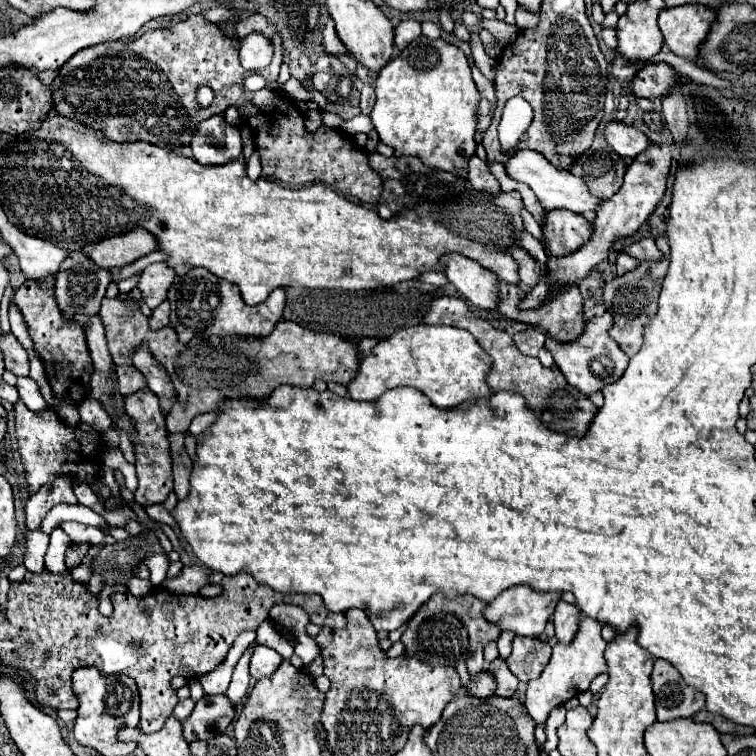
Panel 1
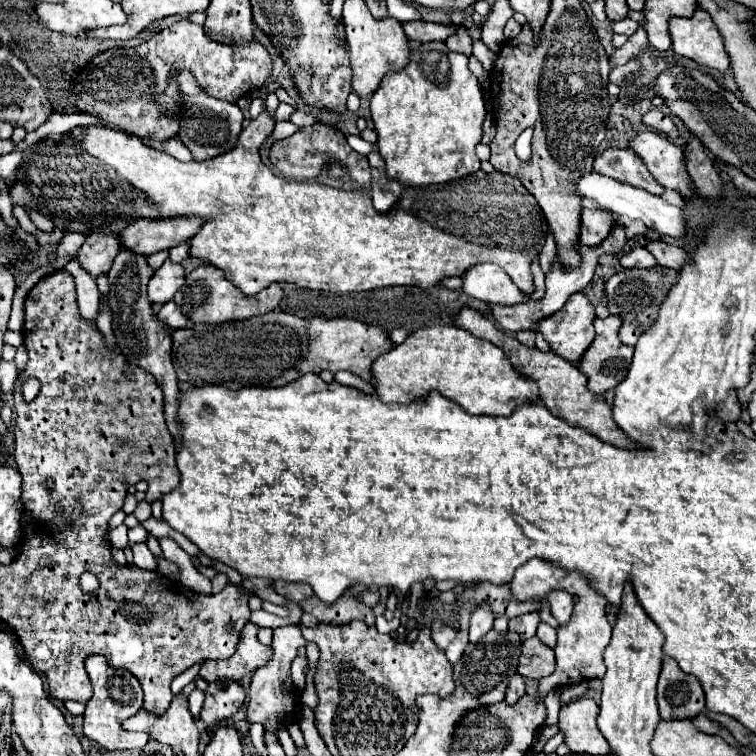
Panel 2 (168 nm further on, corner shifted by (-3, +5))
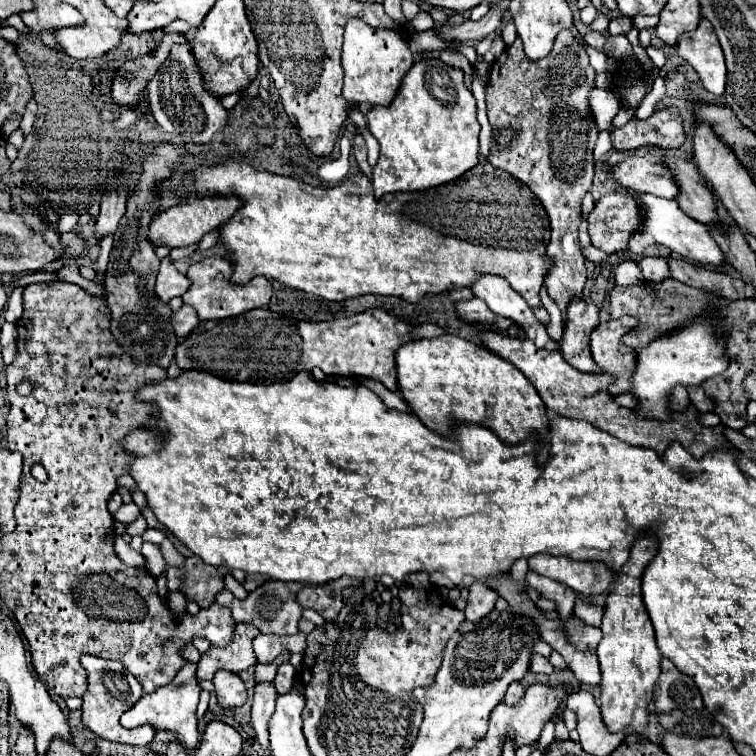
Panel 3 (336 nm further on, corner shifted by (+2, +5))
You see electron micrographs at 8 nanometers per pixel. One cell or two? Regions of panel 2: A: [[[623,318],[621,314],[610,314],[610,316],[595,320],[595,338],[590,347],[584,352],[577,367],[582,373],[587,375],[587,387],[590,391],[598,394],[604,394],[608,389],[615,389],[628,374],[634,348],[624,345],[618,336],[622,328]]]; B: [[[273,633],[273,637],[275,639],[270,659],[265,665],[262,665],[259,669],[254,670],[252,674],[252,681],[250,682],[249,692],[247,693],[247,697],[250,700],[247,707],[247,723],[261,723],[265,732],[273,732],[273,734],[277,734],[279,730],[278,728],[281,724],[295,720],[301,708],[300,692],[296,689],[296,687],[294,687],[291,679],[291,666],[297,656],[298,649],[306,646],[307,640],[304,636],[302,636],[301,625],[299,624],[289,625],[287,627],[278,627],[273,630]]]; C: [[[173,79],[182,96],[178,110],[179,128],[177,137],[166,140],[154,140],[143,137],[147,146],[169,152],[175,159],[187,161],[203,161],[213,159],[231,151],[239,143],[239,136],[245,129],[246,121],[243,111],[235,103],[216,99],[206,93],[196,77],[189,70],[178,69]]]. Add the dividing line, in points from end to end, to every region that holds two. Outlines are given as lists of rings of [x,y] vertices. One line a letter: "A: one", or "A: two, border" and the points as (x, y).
A: one
B: one
C: two, border (178, 139), (189, 149), (195, 159)

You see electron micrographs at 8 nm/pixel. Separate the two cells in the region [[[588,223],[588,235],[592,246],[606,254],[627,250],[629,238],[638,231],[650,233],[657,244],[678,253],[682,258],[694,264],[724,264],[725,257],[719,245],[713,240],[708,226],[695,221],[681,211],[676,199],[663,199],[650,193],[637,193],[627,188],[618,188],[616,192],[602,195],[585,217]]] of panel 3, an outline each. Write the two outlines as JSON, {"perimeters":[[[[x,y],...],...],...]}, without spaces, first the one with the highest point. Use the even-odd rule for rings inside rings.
{"perimeters":[[[[618,188],[618,192],[628,192],[631,197],[635,198],[639,208],[640,231],[650,233],[657,244],[661,244],[670,251],[678,253],[682,258],[688,258],[688,261],[694,264],[724,264],[725,257],[719,245],[713,240],[709,233],[708,226],[699,221],[695,221],[686,213],[681,211],[676,199],[663,199],[650,195],[650,193],[637,193],[627,188]]],[[[628,192],[602,195],[585,218],[592,246],[606,254],[627,250],[629,238],[640,231],[637,201]]]]}

